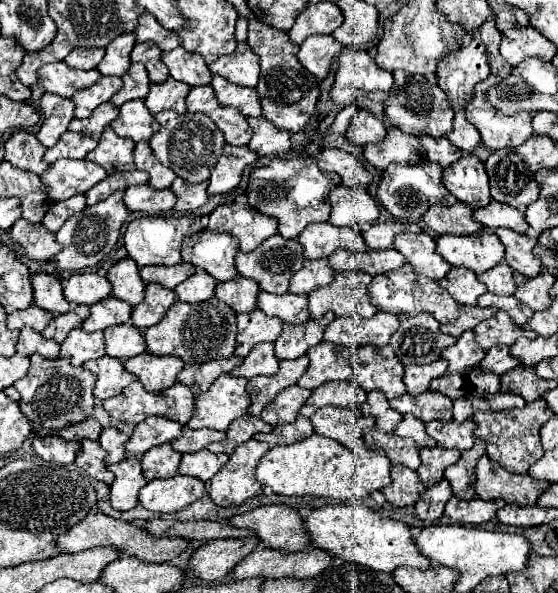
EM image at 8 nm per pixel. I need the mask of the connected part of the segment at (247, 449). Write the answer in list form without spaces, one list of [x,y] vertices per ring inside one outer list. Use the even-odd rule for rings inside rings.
[[[249,440],[235,448],[229,462],[217,476],[209,480],[209,496],[219,506],[237,506],[261,492],[261,484],[255,480],[255,468],[269,444]]]

